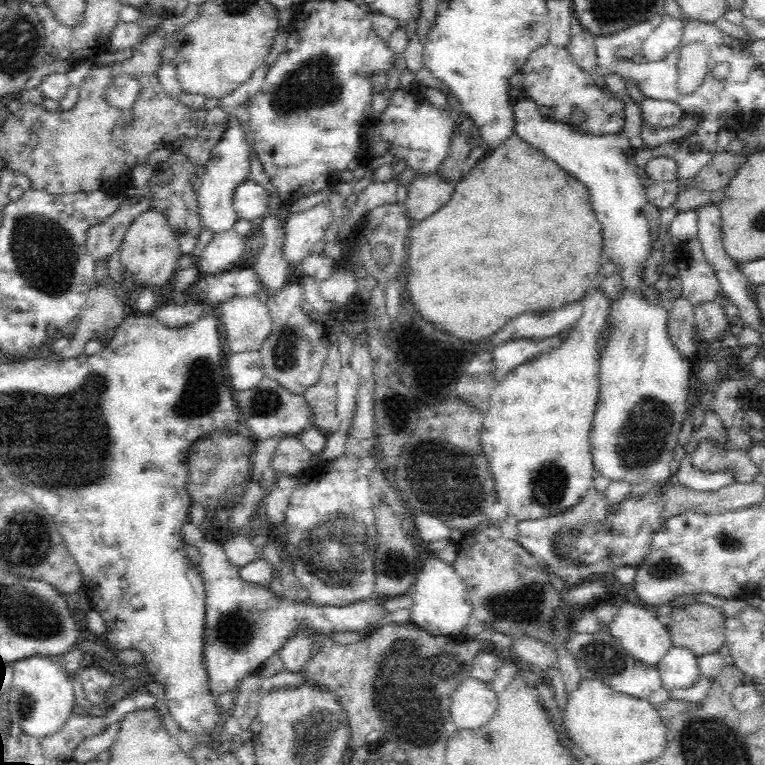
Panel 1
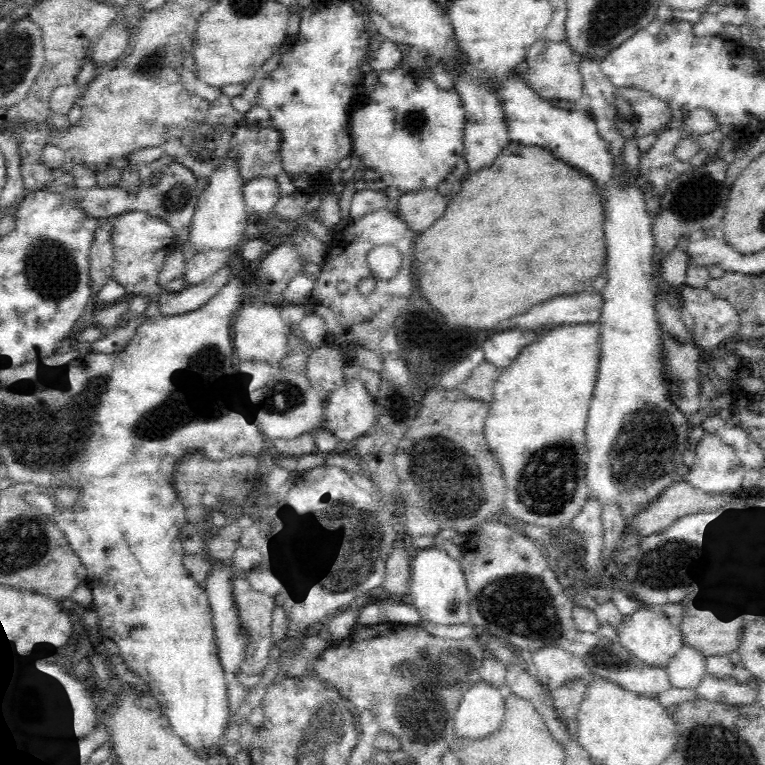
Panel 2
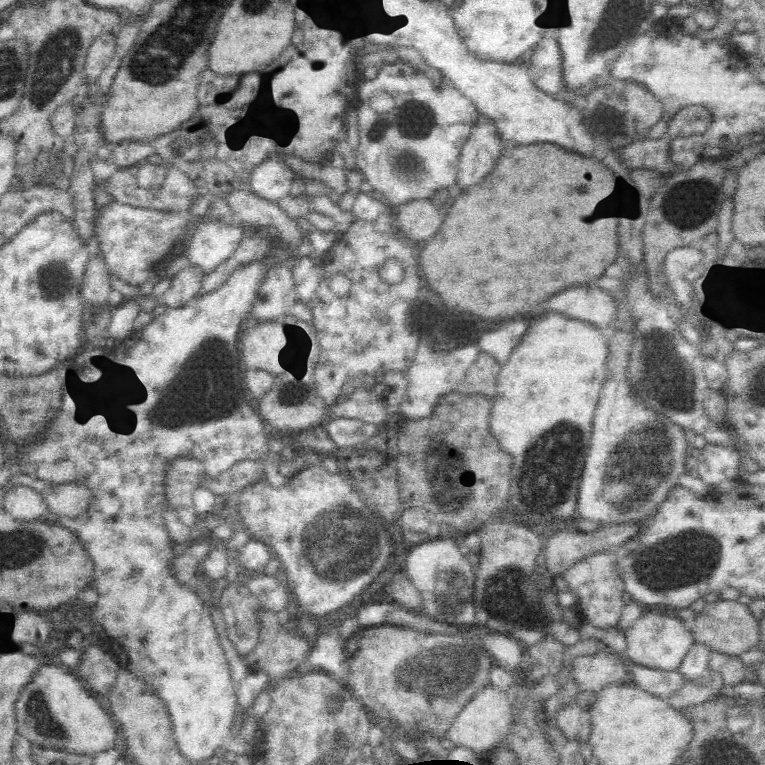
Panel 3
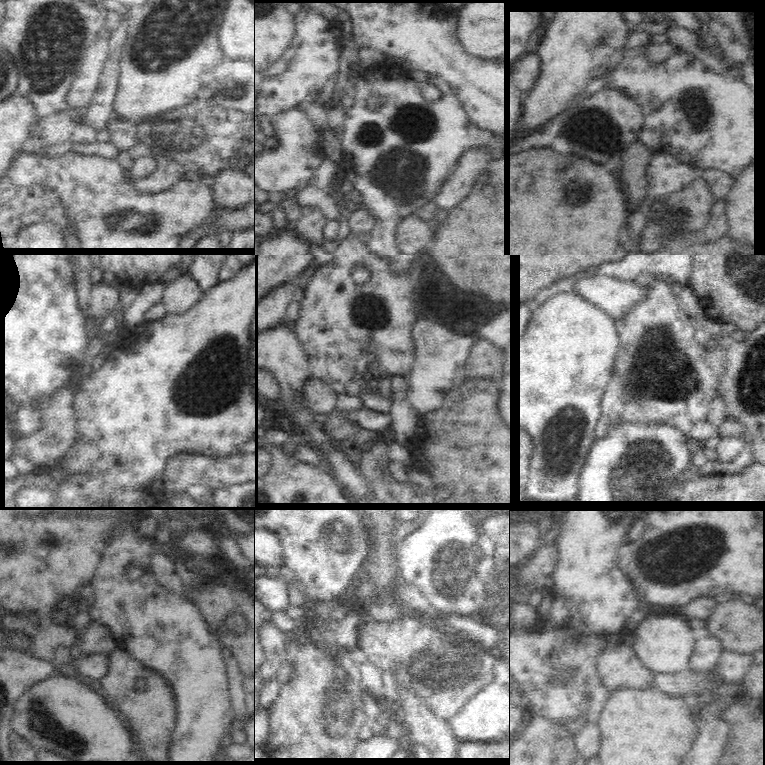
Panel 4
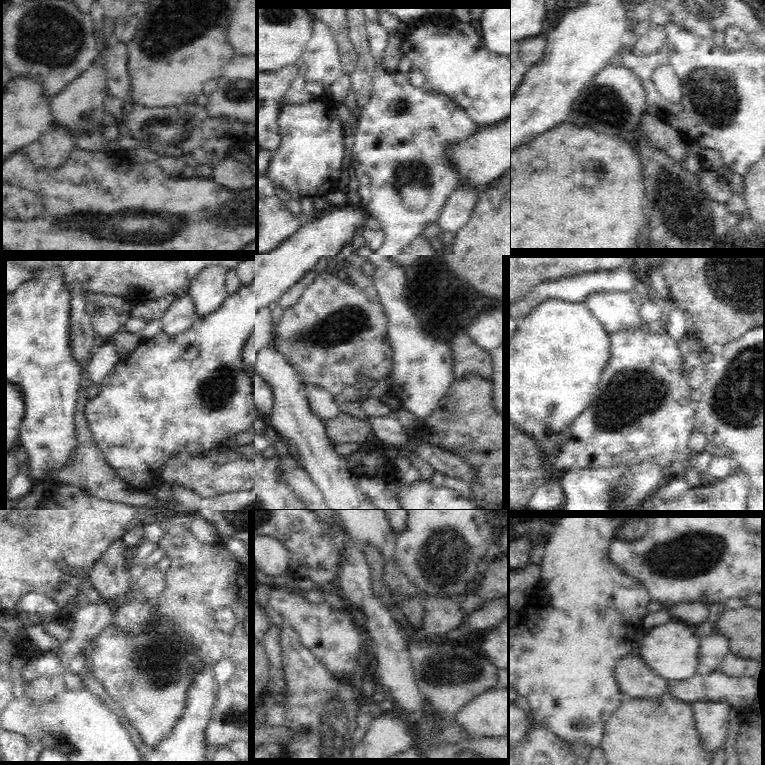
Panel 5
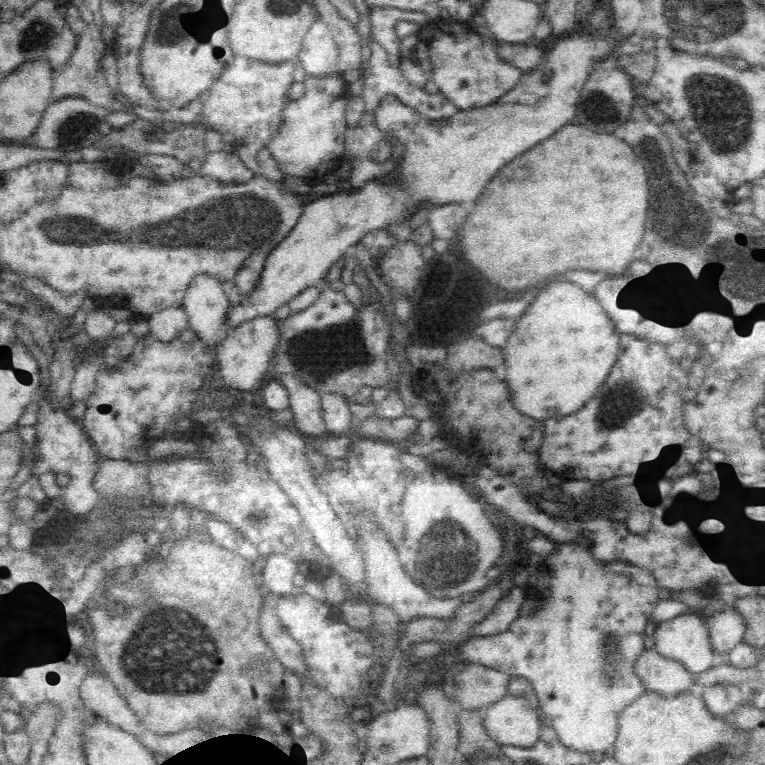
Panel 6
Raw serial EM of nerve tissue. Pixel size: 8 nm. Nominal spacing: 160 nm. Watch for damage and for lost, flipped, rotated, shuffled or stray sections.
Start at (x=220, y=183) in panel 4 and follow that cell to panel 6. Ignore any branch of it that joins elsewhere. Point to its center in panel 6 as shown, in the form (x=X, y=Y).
(x=227, y=168)

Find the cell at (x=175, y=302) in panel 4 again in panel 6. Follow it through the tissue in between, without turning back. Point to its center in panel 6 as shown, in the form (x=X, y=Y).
(x=166, y=325)

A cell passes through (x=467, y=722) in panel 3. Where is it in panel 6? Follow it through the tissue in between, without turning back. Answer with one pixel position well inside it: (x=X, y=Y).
(x=511, y=722)

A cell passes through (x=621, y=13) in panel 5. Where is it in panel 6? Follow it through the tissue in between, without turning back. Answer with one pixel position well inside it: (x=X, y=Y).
(x=446, y=161)

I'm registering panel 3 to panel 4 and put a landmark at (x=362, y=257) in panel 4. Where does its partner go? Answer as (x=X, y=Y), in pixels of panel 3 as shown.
(x=359, y=265)

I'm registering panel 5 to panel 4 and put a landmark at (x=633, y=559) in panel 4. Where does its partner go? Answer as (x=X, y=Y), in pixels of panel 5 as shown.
(x=630, y=566)

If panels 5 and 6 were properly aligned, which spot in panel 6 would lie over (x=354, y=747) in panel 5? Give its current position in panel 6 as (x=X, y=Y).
(x=358, y=754)

